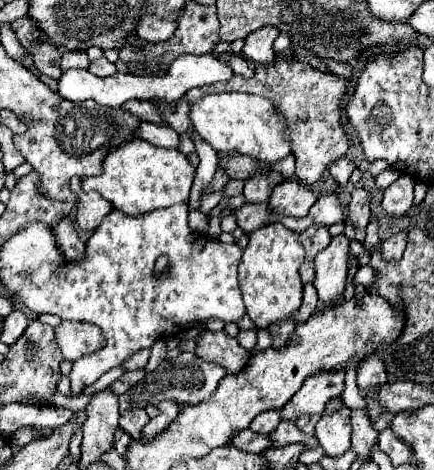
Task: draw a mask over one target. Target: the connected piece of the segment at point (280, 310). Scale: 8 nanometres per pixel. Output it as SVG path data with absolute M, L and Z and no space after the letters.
M269 223L249 235L247 249L243 251L239 263L239 287L243 293L247 315L257 329L287 321L299 311L303 293L303 283L299 277L301 263L303 245L299 245L297 235L289 231L283 223Z

